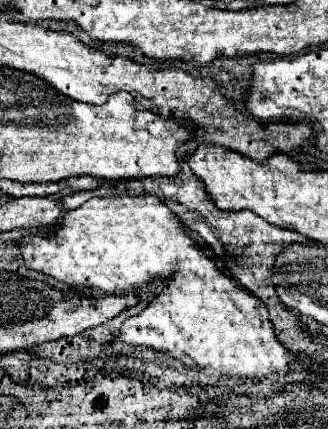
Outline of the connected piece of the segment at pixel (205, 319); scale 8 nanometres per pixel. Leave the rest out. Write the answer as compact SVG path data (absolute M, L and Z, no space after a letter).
M139 194L139 196L103 196L103 198L91 198L87 200L85 204L81 204L79 208L75 210L69 210L63 214L61 218L61 226L55 230L55 232L47 232L47 234L33 234L33 236L23 236L19 242L17 242L19 250L21 250L21 256L25 260L25 264L37 272L43 272L47 276L53 276L53 278L59 278L61 282L69 284L71 288L95 288L95 290L101 290L105 294L117 294L117 292L123 292L123 290L139 290L147 284L149 276L151 274L169 274L169 280L167 284L163 286L161 294L137 316L125 320L125 324L121 326L121 332L119 332L119 340L121 342L127 342L127 344L135 344L135 346L151 346L155 350L161 350L161 352L167 352L169 356L175 356L177 360L185 362L185 364L191 364L191 366L197 366L201 370L209 370L211 374L235 374L235 376L241 376L241 378L253 378L253 376L267 376L269 372L273 370L285 370L289 366L289 352L287 348L275 338L273 334L273 324L269 320L269 312L267 308L263 306L263 302L259 302L259 298L255 298L251 292L247 292L237 280L233 280L231 276L223 274L215 262L211 258L205 256L205 250L193 246L193 238L183 230L181 226L181 220L157 198L157 196L151 196L151 194Z

